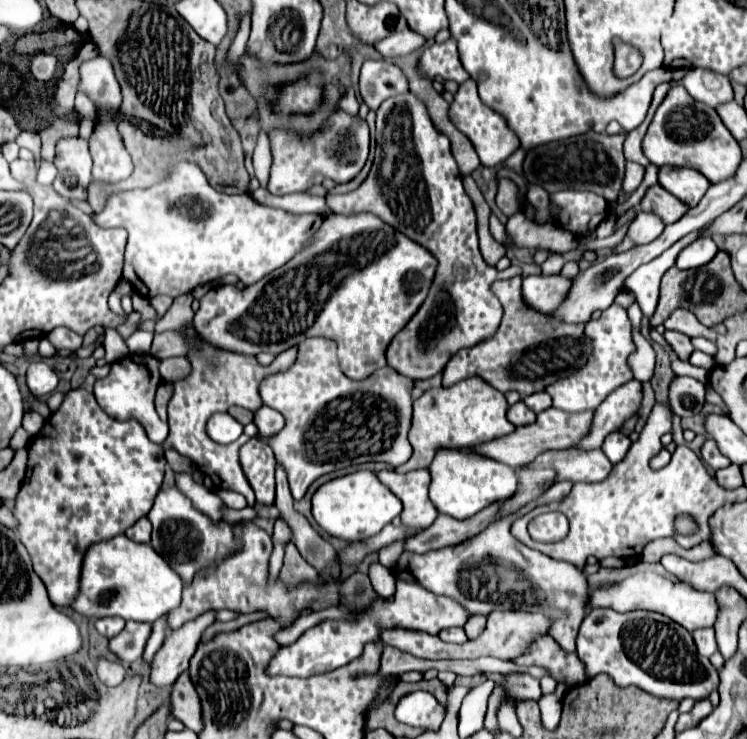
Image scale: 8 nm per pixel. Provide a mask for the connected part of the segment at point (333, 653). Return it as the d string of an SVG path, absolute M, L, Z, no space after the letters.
M398 579L394 599L376 601L376 605L368 609L368 613L358 613L354 621L322 621L316 627L310 627L306 633L300 635L296 643L282 647L278 651L278 655L268 665L268 673L288 675L288 677L312 677L318 673L326 673L360 657L364 643L380 641L380 629L384 627L420 629L420 631L438 635L440 629L444 627L452 627L452 625L462 627L468 615L470 613L450 597L438 597L416 583Z

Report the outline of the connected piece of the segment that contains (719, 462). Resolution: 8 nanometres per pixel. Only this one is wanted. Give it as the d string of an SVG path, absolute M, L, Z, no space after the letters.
M706 439L706 441L704 441L704 445L702 445L700 453L702 453L704 463L706 463L708 467L712 467L714 471L716 471L716 469L720 469L720 467L728 467L728 465L730 465L728 457L724 457L724 455L720 455L720 453L718 453L716 443L714 443L712 439Z

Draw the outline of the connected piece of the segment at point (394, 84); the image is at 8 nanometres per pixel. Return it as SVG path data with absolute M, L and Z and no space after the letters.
M366 61L360 73L360 95L370 109L378 109L382 101L408 91L404 71L388 61Z

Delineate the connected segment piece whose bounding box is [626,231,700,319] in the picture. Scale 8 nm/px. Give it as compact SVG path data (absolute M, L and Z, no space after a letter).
M698 231L682 237L670 249L666 249L662 255L658 255L656 259L652 259L648 265L638 267L636 273L632 273L632 277L626 277L626 287L636 293L636 301L640 305L644 317L650 319L654 315L654 311L656 311L656 305L658 305L658 289L660 289L662 275L676 263L678 253L686 245L690 245L694 239L698 239L698 237L700 237Z

